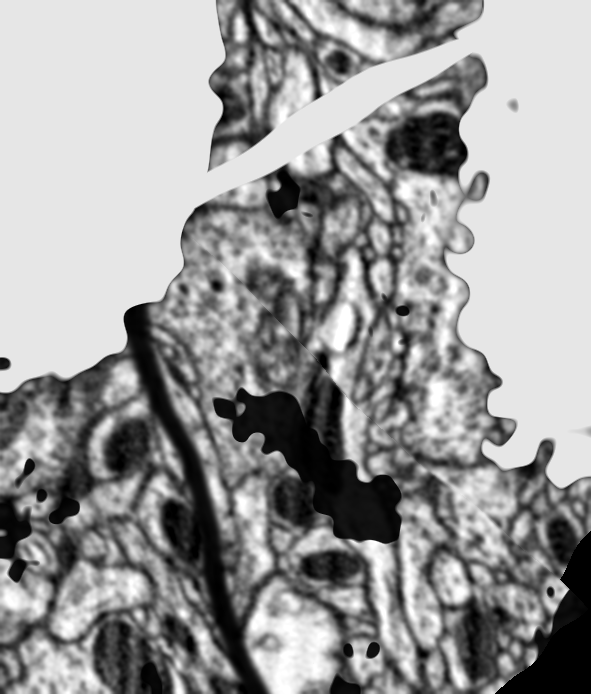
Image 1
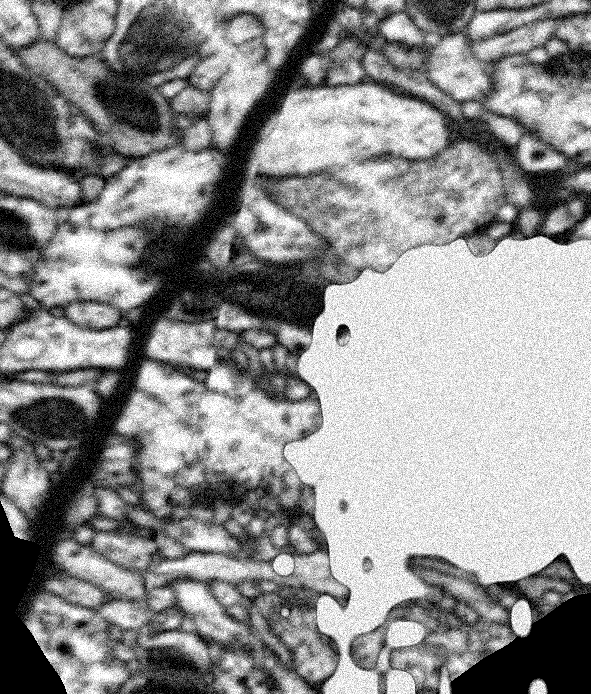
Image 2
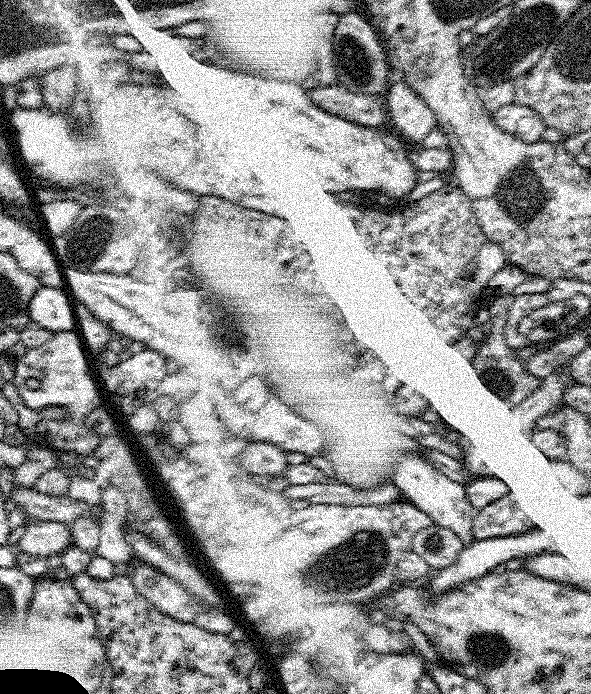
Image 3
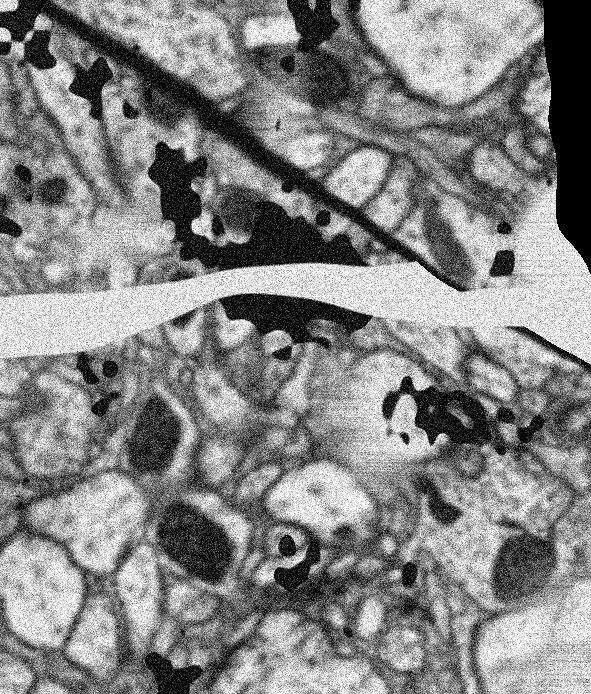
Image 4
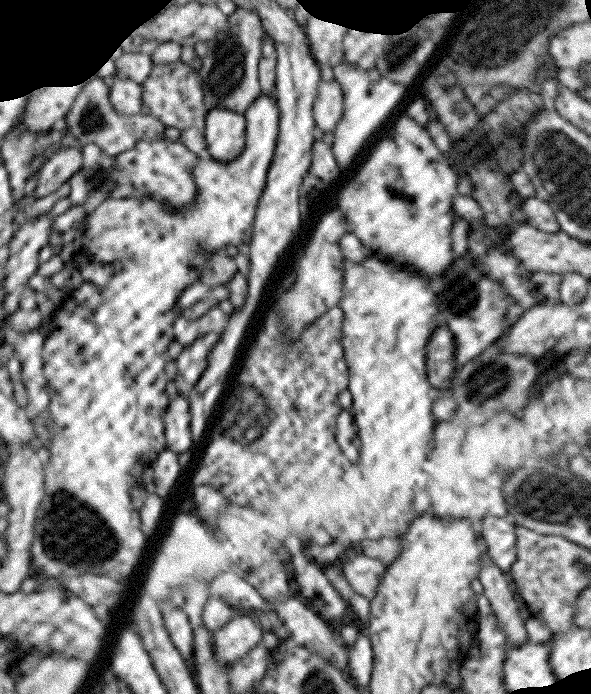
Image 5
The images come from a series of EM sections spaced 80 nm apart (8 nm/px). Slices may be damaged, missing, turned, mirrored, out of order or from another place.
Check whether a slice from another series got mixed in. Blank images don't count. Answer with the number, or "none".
4

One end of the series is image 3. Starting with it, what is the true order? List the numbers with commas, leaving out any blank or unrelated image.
3, 1, 5, 2

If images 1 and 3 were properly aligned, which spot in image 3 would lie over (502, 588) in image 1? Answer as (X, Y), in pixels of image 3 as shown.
(14, 348)

